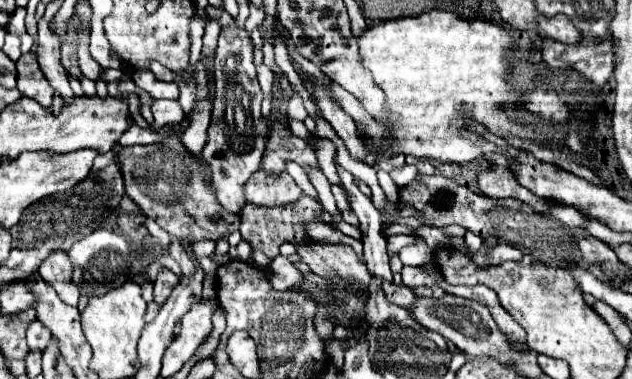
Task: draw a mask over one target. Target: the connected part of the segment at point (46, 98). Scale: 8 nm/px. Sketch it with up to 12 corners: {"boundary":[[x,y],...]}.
{"boundary":[[36,54],[16,62],[18,90],[44,108],[54,100],[54,88],[40,70]]}

